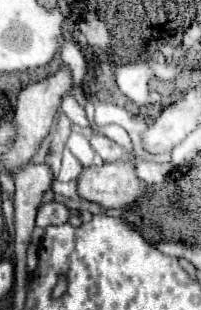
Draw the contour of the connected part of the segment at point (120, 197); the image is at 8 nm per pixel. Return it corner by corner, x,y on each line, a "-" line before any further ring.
130,162
88,166
78,176
78,194
102,208
128,208
144,192

